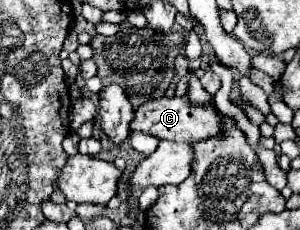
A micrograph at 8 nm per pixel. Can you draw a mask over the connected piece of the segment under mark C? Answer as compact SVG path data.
M159 97L151 99L139 109L135 109L133 121L131 121L131 131L141 131L147 135L153 135L157 139L169 139L169 141L185 141L193 143L197 139L209 139L219 135L219 117L213 107L205 105L193 105L185 97Z

